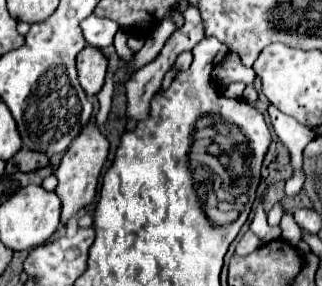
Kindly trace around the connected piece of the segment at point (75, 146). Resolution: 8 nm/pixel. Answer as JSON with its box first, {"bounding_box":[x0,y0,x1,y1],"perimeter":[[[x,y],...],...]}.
{"bounding_box":[56,123,108,225],"perimeter":[[[88,123],[82,129],[82,135],[78,135],[78,139],[74,139],[74,143],[70,145],[70,149],[64,153],[56,177],[58,177],[58,187],[56,193],[62,201],[62,217],[60,223],[66,225],[70,221],[70,217],[76,217],[76,213],[80,209],[84,209],[86,205],[90,205],[96,197],[96,187],[98,187],[98,177],[100,171],[104,167],[104,161],[108,157],[108,141],[106,137],[100,133],[100,129],[94,123]]]}

